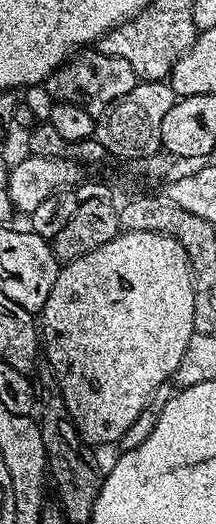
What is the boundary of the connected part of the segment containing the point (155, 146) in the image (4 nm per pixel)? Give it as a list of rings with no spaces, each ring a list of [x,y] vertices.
[[[137,81],[126,96],[114,100],[96,118],[95,139],[102,144],[102,148],[109,155],[112,154],[119,160],[136,157],[150,157],[161,153],[162,147],[162,119],[166,112],[174,108],[178,95],[173,92],[167,81],[142,82]]]

